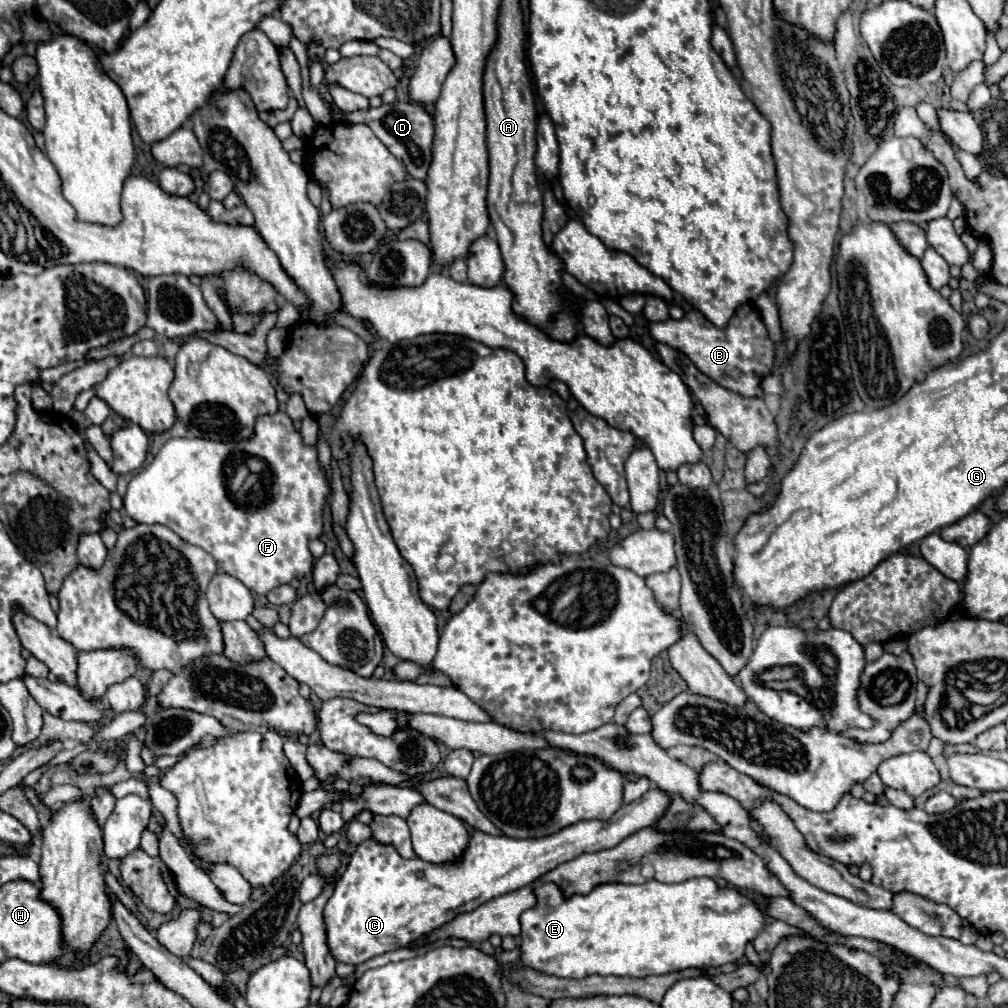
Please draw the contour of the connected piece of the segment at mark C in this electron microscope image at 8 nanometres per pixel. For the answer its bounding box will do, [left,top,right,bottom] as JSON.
[324,787,672,963]

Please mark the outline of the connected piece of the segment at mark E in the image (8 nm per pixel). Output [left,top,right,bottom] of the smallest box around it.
[522,877,766,979]

